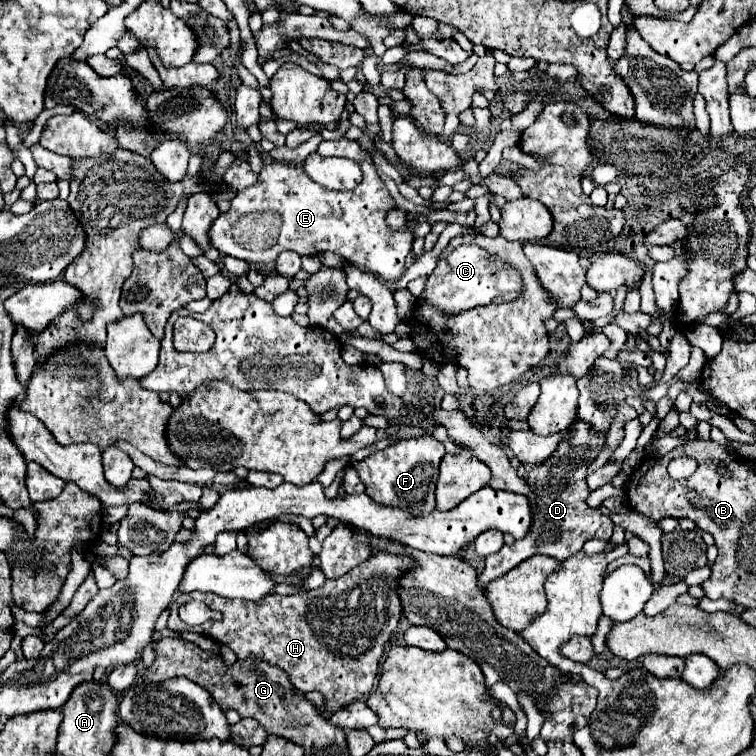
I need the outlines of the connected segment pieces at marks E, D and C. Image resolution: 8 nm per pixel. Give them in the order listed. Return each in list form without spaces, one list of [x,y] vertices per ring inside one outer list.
[[[347,137],[321,141],[319,155],[353,159],[363,171],[361,183],[353,191],[329,191],[311,181],[301,167],[273,161],[261,169],[259,181],[239,191],[231,201],[231,209],[215,219],[209,229],[211,245],[221,253],[251,265],[273,263],[283,251],[295,251],[299,255],[331,251],[353,265],[367,267],[385,281],[397,281],[405,271],[405,261],[415,237],[407,223],[399,229],[387,225],[385,217],[395,209],[395,201],[379,179],[373,159],[357,141],[349,141]]]
[[[573,421],[569,427],[569,439],[559,443],[559,449],[555,449],[555,455],[551,455],[543,465],[535,465],[529,469],[527,485],[531,493],[527,493],[527,499],[531,501],[531,513],[535,517],[535,525],[531,525],[531,533],[523,537],[523,541],[513,541],[511,545],[503,545],[499,553],[489,555],[485,559],[485,571],[477,575],[479,587],[485,587],[489,581],[505,575],[513,567],[517,567],[521,561],[533,557],[533,555],[547,555],[557,561],[565,561],[573,553],[581,551],[583,543],[589,539],[605,539],[609,541],[613,535],[613,525],[607,515],[603,515],[597,509],[591,509],[585,499],[591,493],[587,487],[587,469],[597,459],[605,445],[605,437],[599,437],[583,425],[583,421]]]
[[[459,245],[447,259],[439,261],[435,271],[427,279],[423,295],[417,301],[431,303],[441,313],[453,315],[479,305],[515,301],[521,295],[521,291],[523,291],[523,283],[517,269],[499,261],[499,257],[493,257],[479,245]]]

